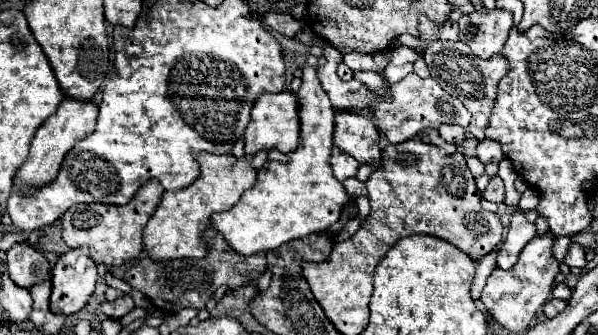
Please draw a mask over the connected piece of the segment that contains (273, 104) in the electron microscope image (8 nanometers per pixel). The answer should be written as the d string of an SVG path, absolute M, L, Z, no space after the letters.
M286 91L264 93L252 107L252 119L244 133L244 153L248 157L270 149L278 149L280 153L290 153L298 147L298 137L300 137L300 121L298 121L296 95Z

